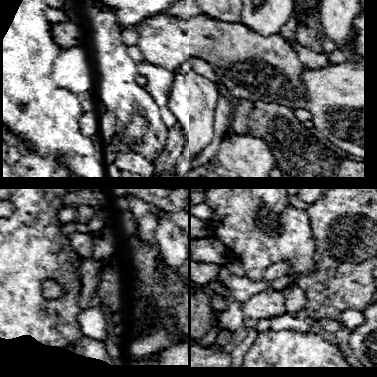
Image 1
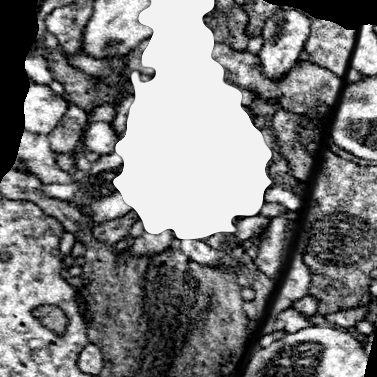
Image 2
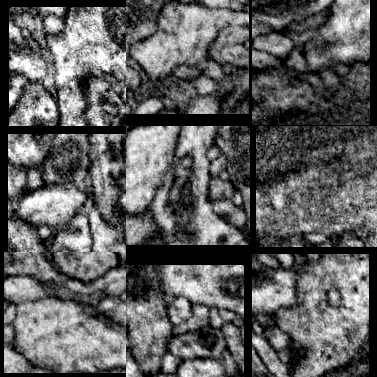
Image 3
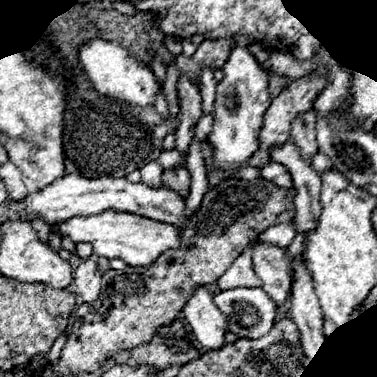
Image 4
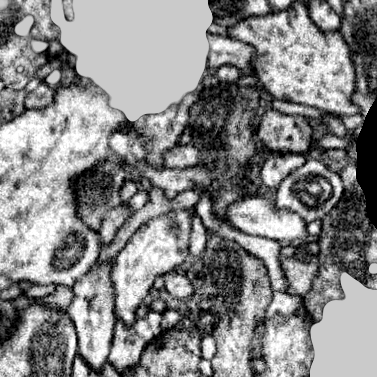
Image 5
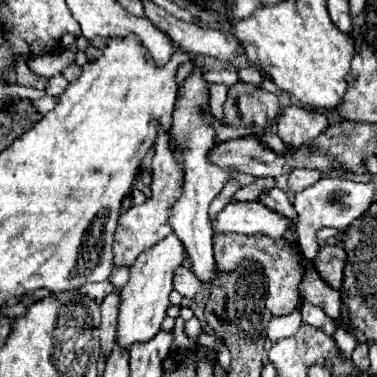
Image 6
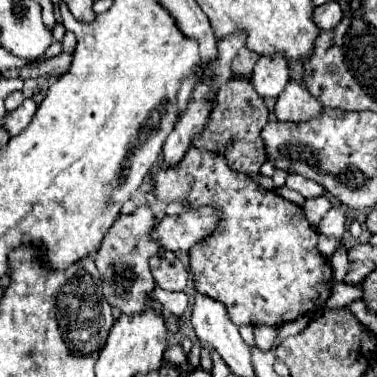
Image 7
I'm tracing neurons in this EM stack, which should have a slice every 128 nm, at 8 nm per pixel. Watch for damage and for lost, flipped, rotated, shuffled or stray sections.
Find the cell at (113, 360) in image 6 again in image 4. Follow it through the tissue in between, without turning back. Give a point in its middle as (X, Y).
(73, 195)

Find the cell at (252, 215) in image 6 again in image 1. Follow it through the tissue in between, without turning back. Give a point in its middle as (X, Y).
(267, 5)

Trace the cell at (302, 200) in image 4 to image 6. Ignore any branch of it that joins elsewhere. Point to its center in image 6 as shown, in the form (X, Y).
(194, 40)

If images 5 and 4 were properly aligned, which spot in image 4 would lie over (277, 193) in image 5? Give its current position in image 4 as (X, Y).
(220, 294)

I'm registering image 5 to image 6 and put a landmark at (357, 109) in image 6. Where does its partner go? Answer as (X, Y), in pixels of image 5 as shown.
(338, 106)

